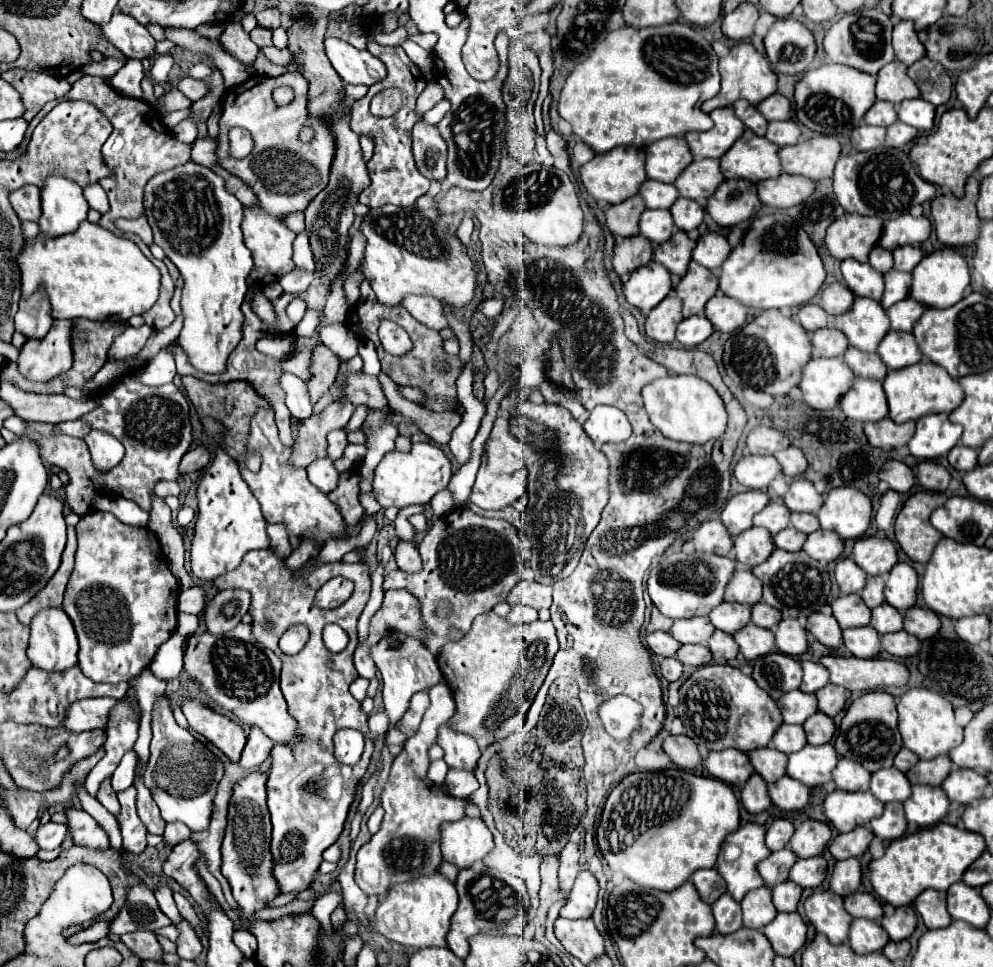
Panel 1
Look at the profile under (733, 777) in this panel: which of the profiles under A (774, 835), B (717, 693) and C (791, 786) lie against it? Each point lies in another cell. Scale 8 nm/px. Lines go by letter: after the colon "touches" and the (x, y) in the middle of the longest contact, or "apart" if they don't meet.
A: apart
B: touches (727, 748)
C: apart

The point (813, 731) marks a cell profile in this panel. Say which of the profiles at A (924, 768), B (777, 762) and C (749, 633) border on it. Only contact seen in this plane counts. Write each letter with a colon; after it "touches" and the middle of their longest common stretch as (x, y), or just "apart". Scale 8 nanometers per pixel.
A: apart
B: apart
C: apart

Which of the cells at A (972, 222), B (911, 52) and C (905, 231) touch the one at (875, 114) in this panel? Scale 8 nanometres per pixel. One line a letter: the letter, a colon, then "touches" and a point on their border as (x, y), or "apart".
A: apart
B: apart
C: apart

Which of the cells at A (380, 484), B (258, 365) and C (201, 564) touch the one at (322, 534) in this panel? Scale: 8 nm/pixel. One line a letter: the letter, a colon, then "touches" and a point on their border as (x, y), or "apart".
A: apart
B: touches (278, 429)
C: touches (252, 493)

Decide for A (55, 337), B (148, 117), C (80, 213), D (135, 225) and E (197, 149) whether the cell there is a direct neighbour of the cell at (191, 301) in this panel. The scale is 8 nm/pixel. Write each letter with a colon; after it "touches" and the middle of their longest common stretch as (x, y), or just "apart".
A: apart
B: touches (153, 176)
C: apart
D: touches (150, 227)
E: touches (201, 165)

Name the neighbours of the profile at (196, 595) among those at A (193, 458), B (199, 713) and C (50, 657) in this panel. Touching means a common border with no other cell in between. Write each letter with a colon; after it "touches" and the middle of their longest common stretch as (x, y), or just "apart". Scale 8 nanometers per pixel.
A: apart
B: apart
C: apart

